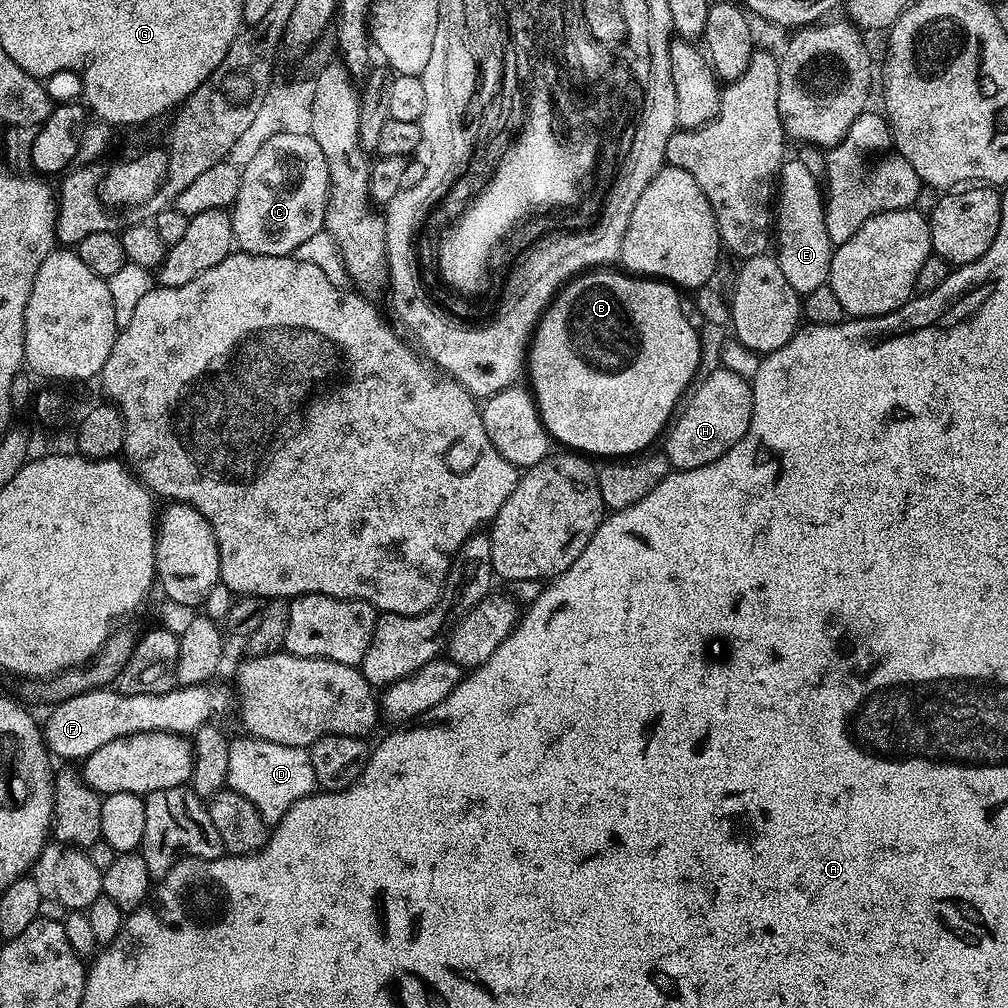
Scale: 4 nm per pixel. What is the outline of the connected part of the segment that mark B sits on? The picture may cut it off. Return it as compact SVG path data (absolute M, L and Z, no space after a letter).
M589 270L569 280L553 296L551 304L544 311L539 324L536 326L536 331L532 334L526 361L526 372L529 377L532 375L530 391L536 401L536 409L540 412L540 421L544 423L544 429L548 431L549 437L553 441L561 440L568 447L565 449L575 450L580 454L593 452L596 456L608 456L604 458L628 458L633 454L643 453L647 449L644 447L654 443L656 435L660 431L661 435L669 427L682 397L689 391L693 381L697 379L700 370L700 334L697 325L695 323L692 325L684 317L684 308L680 305L679 294L681 295L681 293L671 283L659 278L641 278L636 274L612 271L616 270Z

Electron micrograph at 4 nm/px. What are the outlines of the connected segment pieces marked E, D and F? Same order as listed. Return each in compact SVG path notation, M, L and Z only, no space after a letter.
M795 158L787 159L777 176L774 204L774 230L778 232L776 257L786 282L801 296L813 293L818 286L827 283L834 251L826 231L826 202L817 180L817 175Z
M248 736L231 741L226 778L227 787L249 800L269 826L279 824L296 802L313 795L318 788L308 748L278 746L278 742L266 742Z
M186 684L183 686L173 686L165 690L162 694L122 694L113 690L111 687L95 688L92 692L83 692L69 700L63 700L61 704L55 705L48 716L48 722L43 723L44 743L48 745L49 753L53 757L61 756L64 762L82 762L90 754L94 754L94 750L98 750L98 746L106 746L106 742L114 742L114 738L122 738L123 736L133 736L139 732L169 732L175 734L195 734L201 727L207 725L212 720L211 716L215 712L220 712L228 704L228 692L224 688L212 688L208 684Z

